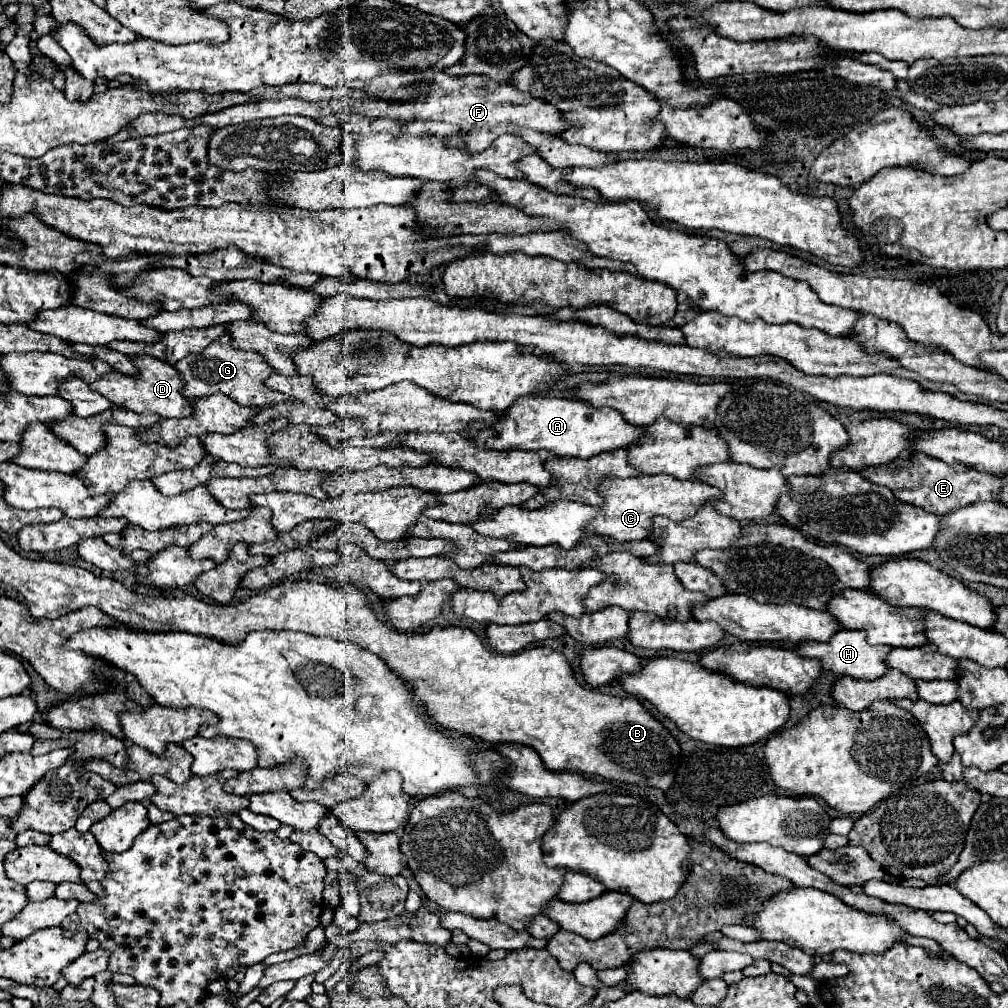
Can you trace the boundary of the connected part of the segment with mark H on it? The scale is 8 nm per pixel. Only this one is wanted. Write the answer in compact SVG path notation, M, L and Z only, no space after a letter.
M841 629L827 643L805 641L799 645L799 655L817 657L827 671L833 671L837 675L847 675L853 679L865 679L865 681L879 679L889 671L889 665L885 663L889 653L891 653L891 647L887 647L887 645L877 645L877 647L869 645L863 631L847 631L847 629Z

